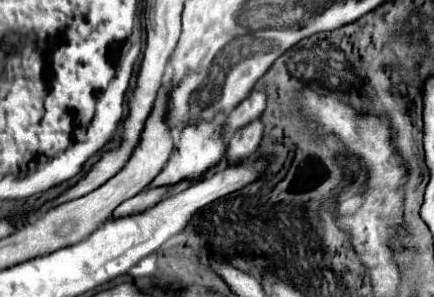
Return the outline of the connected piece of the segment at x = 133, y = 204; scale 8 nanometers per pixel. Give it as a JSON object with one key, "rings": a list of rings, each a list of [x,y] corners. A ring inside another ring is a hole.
{"rings":[[[180,180],[178,184],[172,184],[172,186],[158,186],[158,188],[146,188],[146,192],[140,192],[138,196],[126,200],[124,204],[120,204],[116,210],[114,210],[114,218],[124,218],[124,216],[132,216],[132,214],[142,214],[146,212],[148,208],[156,206],[158,202],[182,192],[184,188],[188,188],[188,182],[186,180]]]}

